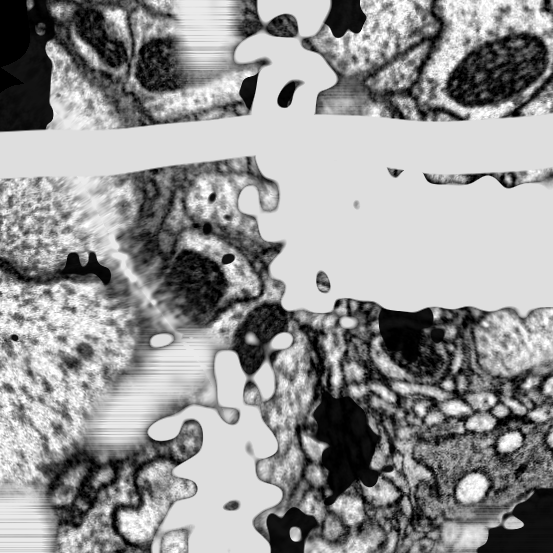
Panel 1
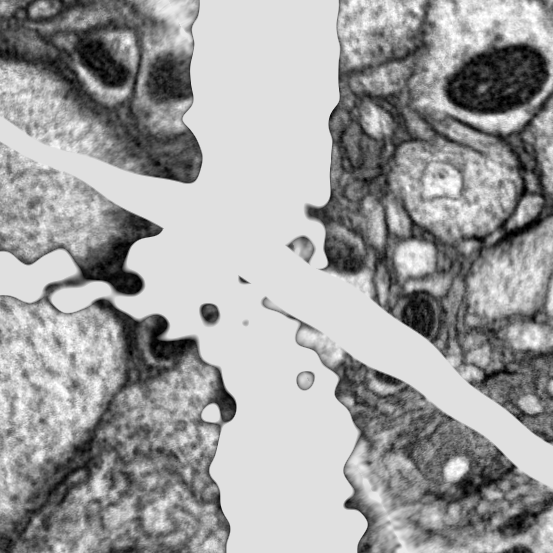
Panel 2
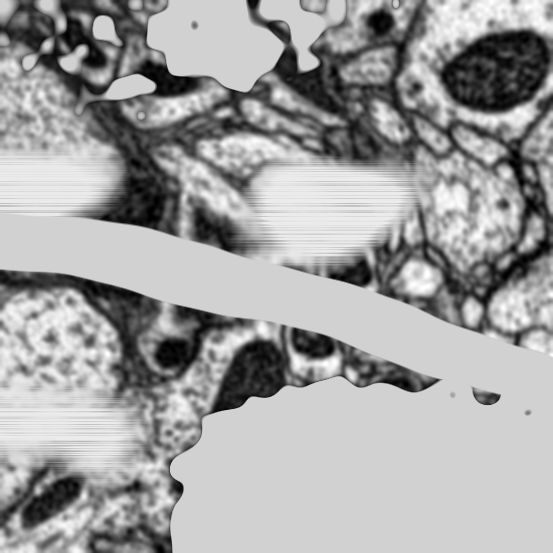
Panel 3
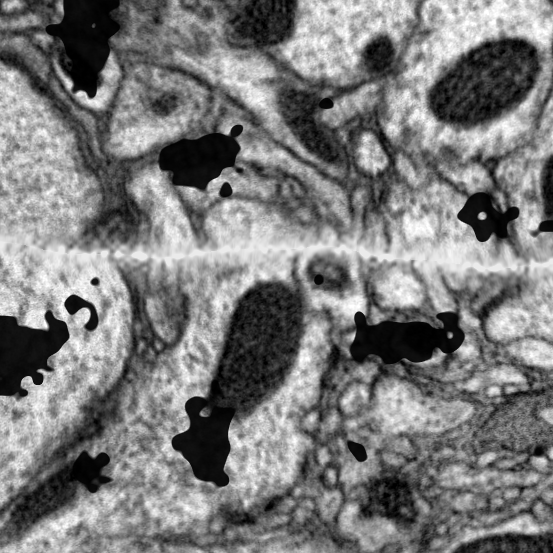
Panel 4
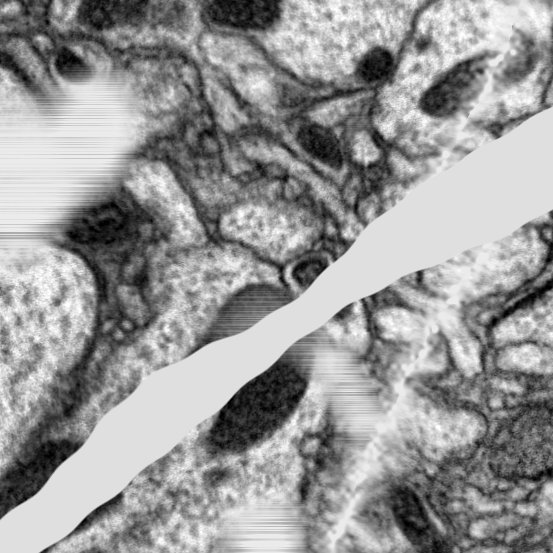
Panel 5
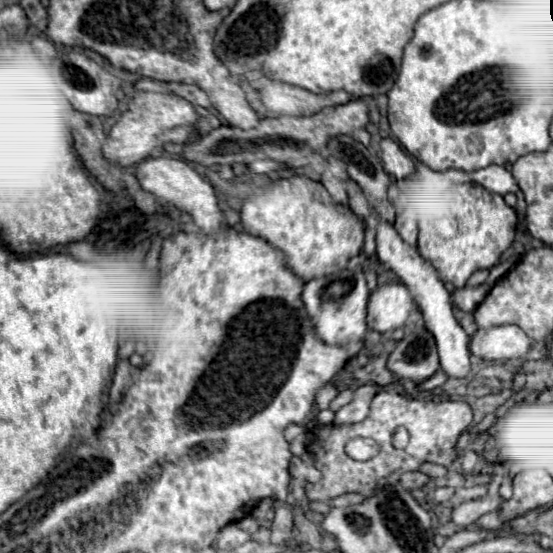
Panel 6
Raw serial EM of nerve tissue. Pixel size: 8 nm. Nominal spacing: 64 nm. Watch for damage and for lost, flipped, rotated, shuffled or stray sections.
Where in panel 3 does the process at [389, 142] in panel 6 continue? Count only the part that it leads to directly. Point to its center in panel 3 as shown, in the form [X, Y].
[388, 121]

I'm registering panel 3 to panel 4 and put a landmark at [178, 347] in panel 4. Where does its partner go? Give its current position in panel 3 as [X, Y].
[176, 381]

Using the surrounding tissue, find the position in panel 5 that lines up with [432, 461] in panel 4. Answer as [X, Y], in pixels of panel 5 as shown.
[442, 478]

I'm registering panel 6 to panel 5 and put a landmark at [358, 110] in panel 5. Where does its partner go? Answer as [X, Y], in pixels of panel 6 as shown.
[376, 117]

